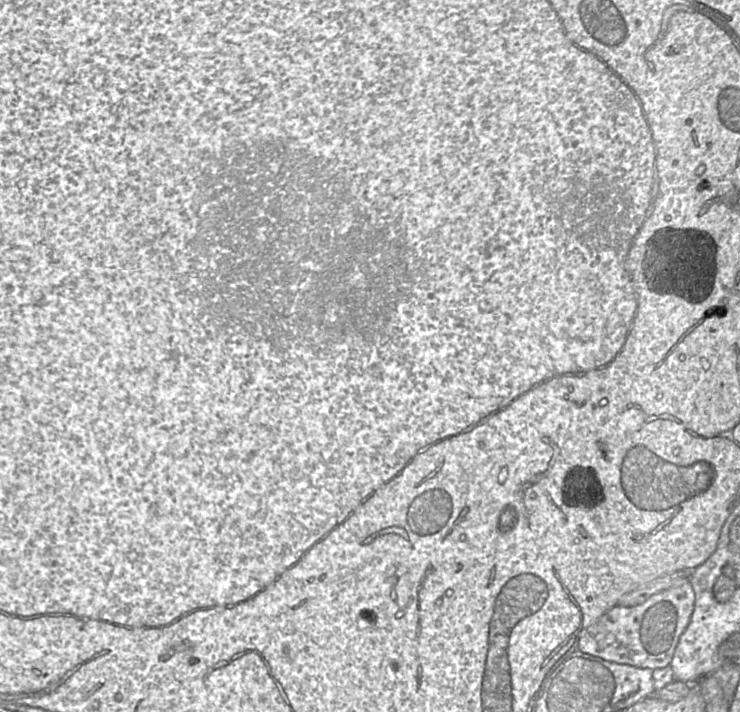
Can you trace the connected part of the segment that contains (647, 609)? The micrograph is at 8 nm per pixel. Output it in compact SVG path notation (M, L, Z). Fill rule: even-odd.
M690 581L652 595L636 606L616 605L579 638L578 649L607 661L640 668L664 668L670 665L680 636L687 628L695 605L695 592Z

